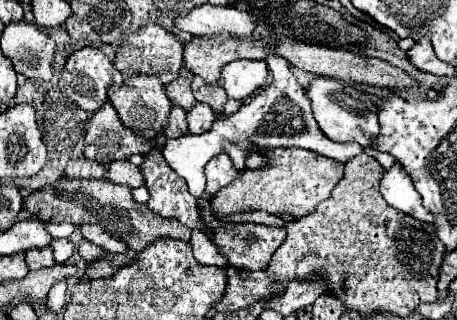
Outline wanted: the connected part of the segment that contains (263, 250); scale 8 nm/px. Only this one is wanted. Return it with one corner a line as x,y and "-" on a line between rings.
238,224
234,230
218,230
214,242
222,246
228,264
242,270
264,270
284,242
282,228
262,224

